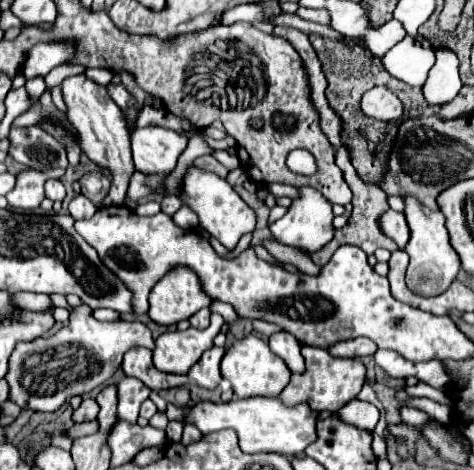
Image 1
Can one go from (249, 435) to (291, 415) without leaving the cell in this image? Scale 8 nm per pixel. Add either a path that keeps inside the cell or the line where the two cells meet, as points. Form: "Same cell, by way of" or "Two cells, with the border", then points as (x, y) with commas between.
Same cell, by way of (265, 415)

